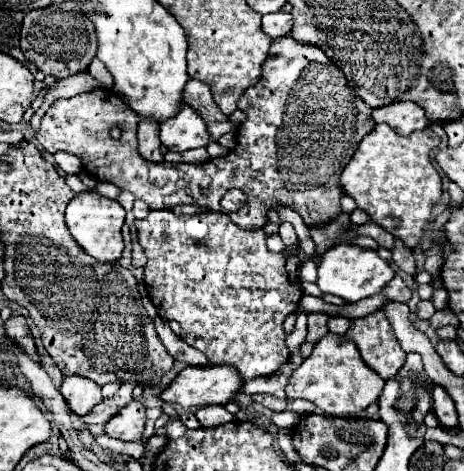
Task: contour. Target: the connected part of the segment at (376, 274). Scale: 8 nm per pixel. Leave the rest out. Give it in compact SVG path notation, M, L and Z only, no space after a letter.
M340 243L340 245L328 249L320 257L316 285L320 287L322 293L342 297L346 303L356 303L364 297L372 297L372 295L380 293L390 283L392 277L394 277L394 269L376 251L362 249L354 243Z

